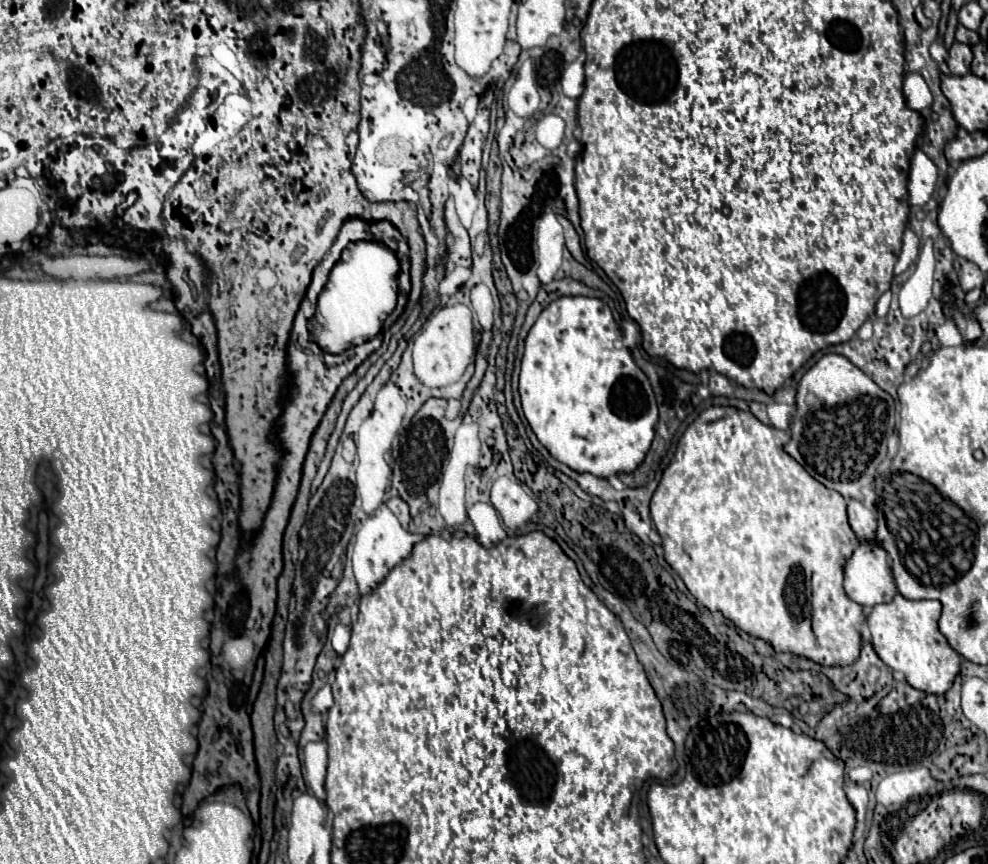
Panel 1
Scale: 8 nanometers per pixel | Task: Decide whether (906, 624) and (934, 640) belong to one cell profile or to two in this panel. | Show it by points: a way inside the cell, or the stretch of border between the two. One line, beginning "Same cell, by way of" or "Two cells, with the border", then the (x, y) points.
Same cell, by way of (918, 635)

